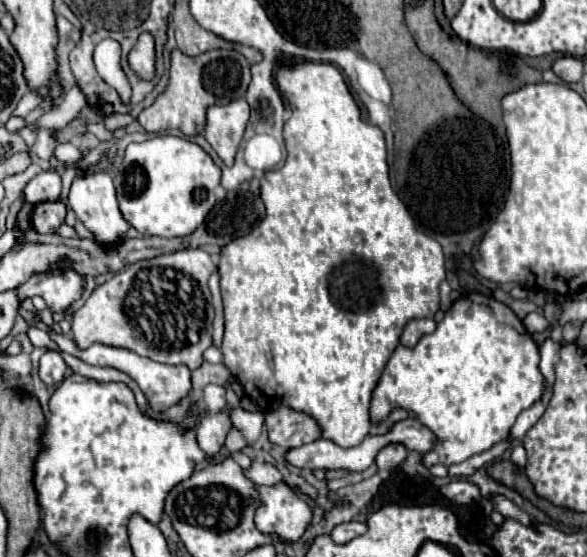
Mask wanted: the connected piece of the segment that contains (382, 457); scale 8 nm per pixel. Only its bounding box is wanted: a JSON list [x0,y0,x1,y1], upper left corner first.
[375,445,407,471]

